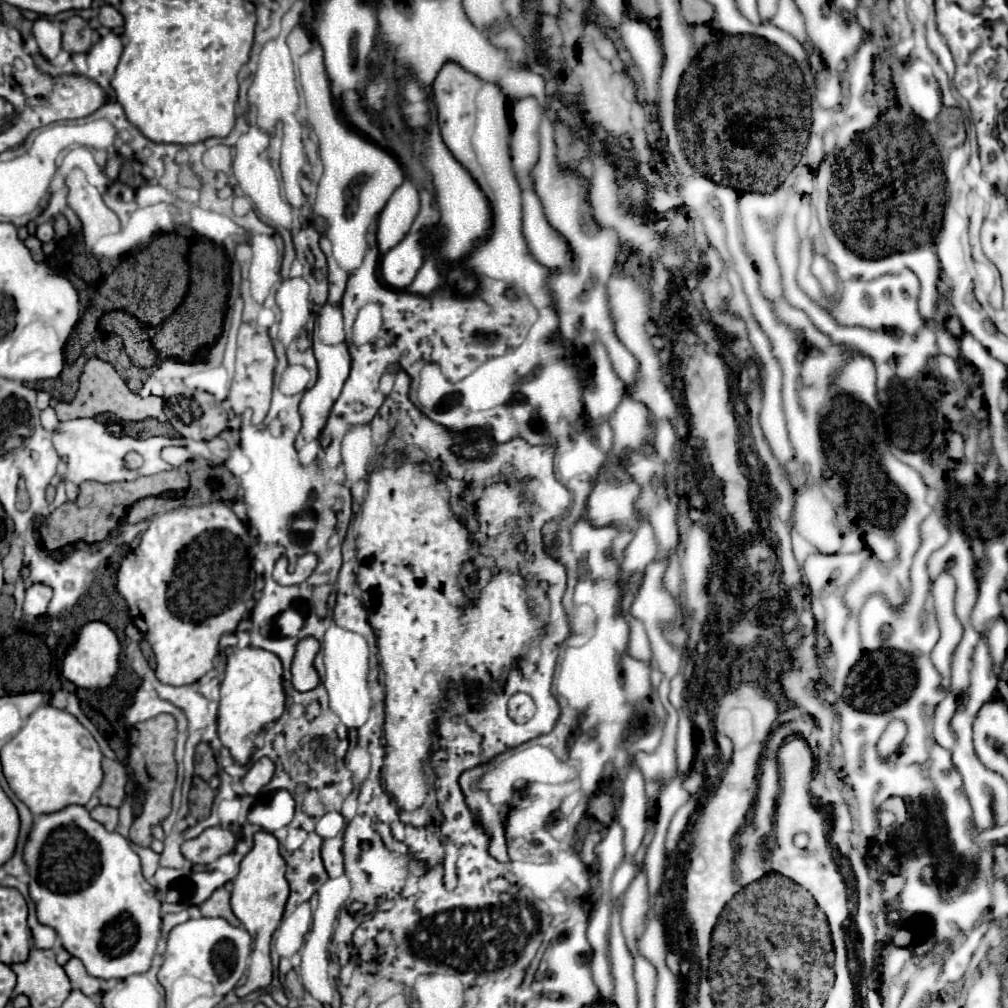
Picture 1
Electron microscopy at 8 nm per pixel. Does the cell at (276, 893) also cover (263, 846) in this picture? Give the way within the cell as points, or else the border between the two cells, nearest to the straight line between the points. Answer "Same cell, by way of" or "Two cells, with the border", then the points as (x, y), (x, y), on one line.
Same cell, by way of (271, 883)

